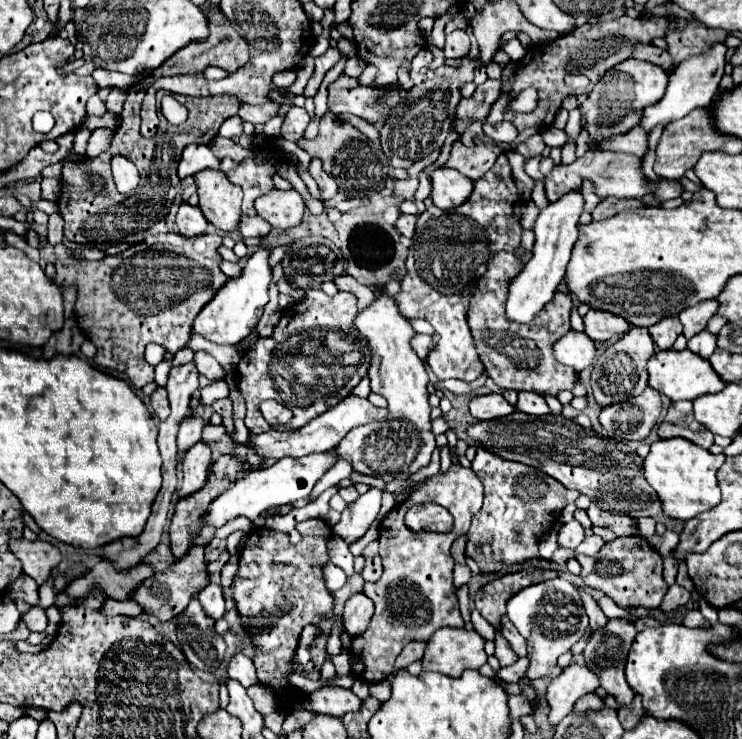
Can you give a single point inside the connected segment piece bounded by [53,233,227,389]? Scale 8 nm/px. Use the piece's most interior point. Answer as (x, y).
(150, 293)

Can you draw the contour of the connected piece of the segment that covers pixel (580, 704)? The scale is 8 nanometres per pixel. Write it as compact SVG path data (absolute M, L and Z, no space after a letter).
M587 693L575 703L575 711L591 711L591 709L601 709L601 707L603 707L603 699L595 693Z

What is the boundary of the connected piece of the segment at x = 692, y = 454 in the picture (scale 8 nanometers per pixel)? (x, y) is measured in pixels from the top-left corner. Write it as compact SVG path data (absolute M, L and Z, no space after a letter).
M673 437L673 439L659 439L651 445L643 469L645 469L645 479L663 501L665 515L675 517L679 521L687 521L715 507L721 501L715 473L723 465L723 461L725 461L723 453L713 455L707 449L701 449L683 437Z

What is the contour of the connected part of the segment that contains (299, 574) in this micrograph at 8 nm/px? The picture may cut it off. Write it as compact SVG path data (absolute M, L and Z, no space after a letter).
M309 519L297 523L297 531L301 539L293 543L289 533L253 529L241 551L239 571L233 579L233 599L237 601L243 627L253 629L249 633L253 633L253 643L259 653L253 659L257 677L279 695L283 687L289 687L283 675L293 663L301 629L309 623L319 623L323 617L331 617L333 609L333 597L325 589L321 575L321 569L329 561L327 541L331 539L331 527L323 519Z

